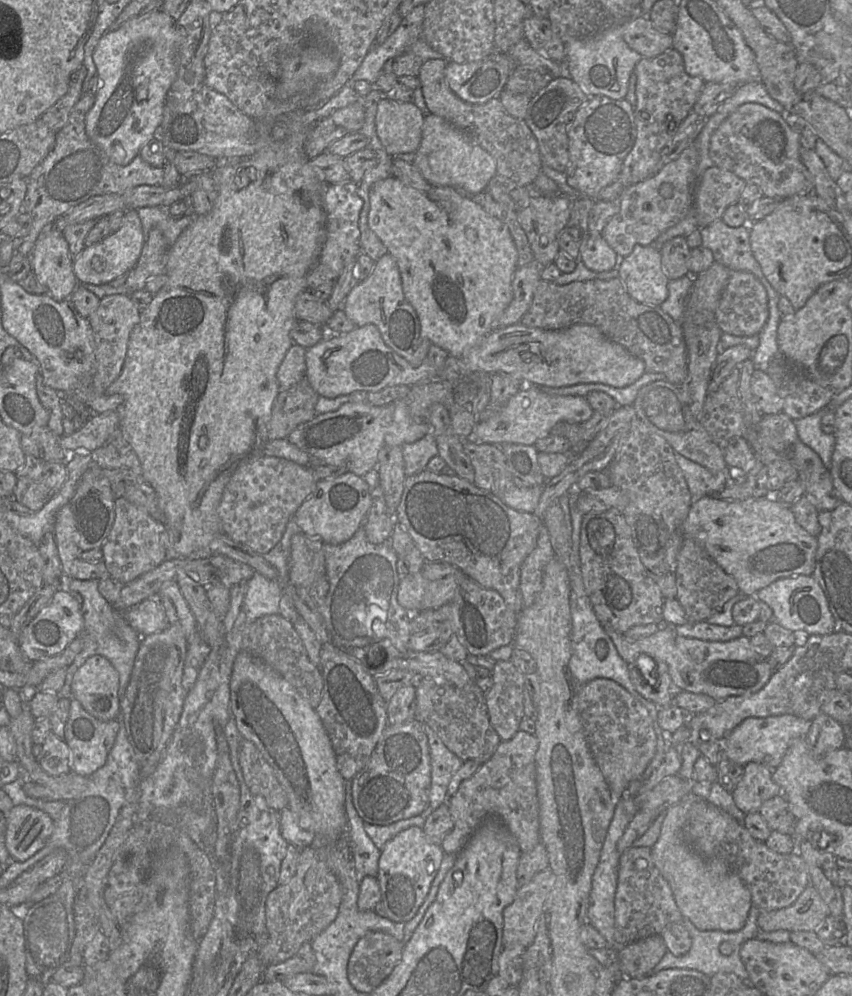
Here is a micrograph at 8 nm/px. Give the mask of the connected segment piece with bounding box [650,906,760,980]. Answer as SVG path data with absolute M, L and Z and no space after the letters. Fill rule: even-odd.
M751 906L744 927L737 932L701 931L697 929L689 919L684 918L682 924L687 929L692 939L690 950L683 956L674 956L668 950L659 963L651 970L650 975L665 969L678 968L697 970L710 978L717 973L732 973L737 975L741 980L745 980L749 977L749 974L741 960L740 948L746 941L756 938L759 930L757 926L759 913L758 908ZM723 942L730 942L733 946L733 951L728 956L725 956L720 952L720 945Z

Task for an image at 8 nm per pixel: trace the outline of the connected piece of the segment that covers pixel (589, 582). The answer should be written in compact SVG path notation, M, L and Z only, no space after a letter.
M617 509L591 512L583 516L580 541L581 572L586 593L593 610L602 626L610 626L624 634L636 625L663 622L663 601L661 590L653 579L653 574L642 564L631 537L626 520Z

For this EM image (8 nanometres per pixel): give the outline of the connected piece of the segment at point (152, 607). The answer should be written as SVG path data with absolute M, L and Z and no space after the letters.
M148 598L121 612L129 625L141 636L159 632L168 625L164 606L157 598Z

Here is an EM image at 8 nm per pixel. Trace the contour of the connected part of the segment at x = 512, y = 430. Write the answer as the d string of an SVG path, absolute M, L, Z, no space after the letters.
M521 384L521 389L491 418L474 427L475 443L508 443L534 445L538 439L551 434L552 427L562 421L582 424L591 418L594 410L583 396L558 396L543 392L536 385Z

